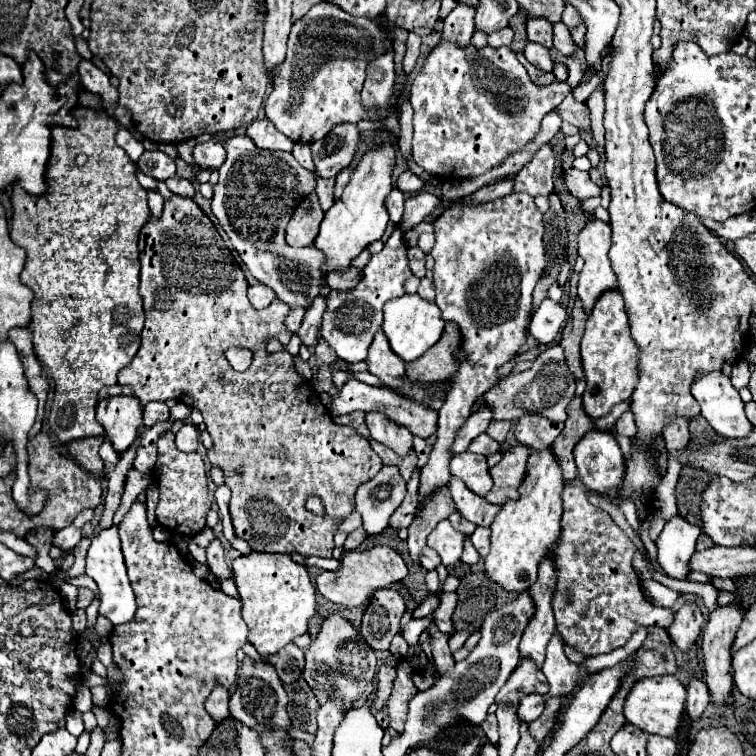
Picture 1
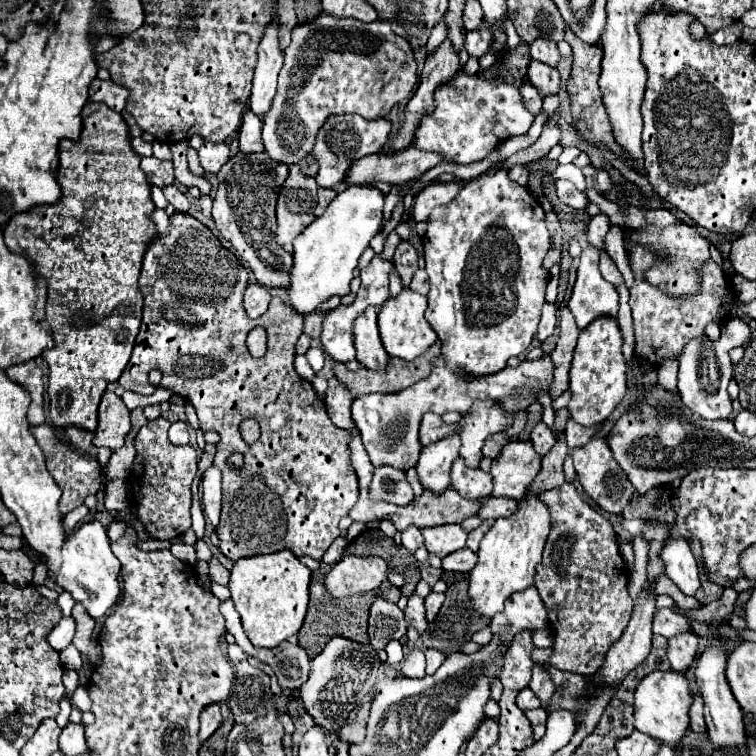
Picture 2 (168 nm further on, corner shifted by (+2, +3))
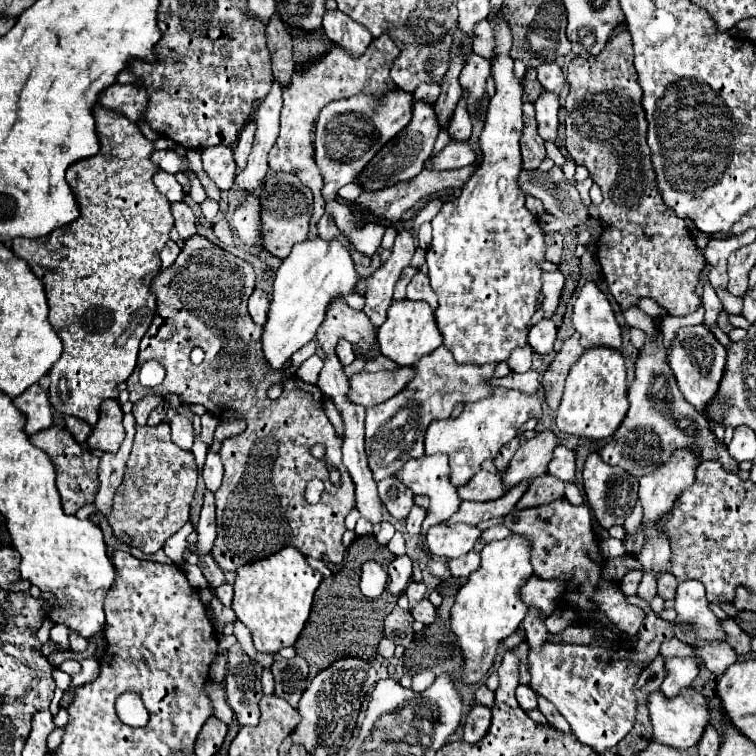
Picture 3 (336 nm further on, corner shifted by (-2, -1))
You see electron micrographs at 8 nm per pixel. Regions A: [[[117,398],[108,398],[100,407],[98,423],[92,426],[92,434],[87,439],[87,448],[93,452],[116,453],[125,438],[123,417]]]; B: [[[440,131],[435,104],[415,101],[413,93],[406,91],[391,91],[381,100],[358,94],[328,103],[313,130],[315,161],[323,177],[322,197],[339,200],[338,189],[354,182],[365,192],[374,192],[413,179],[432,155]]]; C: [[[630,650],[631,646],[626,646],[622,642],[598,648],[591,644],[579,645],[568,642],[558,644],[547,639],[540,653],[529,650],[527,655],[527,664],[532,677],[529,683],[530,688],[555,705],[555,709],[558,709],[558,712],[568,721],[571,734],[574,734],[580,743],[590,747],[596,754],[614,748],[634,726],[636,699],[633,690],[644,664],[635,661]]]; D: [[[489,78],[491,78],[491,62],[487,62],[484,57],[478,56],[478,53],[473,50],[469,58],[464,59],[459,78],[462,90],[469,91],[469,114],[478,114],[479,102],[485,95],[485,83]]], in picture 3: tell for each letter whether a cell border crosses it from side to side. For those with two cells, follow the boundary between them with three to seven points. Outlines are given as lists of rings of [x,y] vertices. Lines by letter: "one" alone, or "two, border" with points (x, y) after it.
A: one
B: two, border (415, 101), (411, 107), (409, 121), (362, 168), (355, 178), (356, 181)
C: one
D: one

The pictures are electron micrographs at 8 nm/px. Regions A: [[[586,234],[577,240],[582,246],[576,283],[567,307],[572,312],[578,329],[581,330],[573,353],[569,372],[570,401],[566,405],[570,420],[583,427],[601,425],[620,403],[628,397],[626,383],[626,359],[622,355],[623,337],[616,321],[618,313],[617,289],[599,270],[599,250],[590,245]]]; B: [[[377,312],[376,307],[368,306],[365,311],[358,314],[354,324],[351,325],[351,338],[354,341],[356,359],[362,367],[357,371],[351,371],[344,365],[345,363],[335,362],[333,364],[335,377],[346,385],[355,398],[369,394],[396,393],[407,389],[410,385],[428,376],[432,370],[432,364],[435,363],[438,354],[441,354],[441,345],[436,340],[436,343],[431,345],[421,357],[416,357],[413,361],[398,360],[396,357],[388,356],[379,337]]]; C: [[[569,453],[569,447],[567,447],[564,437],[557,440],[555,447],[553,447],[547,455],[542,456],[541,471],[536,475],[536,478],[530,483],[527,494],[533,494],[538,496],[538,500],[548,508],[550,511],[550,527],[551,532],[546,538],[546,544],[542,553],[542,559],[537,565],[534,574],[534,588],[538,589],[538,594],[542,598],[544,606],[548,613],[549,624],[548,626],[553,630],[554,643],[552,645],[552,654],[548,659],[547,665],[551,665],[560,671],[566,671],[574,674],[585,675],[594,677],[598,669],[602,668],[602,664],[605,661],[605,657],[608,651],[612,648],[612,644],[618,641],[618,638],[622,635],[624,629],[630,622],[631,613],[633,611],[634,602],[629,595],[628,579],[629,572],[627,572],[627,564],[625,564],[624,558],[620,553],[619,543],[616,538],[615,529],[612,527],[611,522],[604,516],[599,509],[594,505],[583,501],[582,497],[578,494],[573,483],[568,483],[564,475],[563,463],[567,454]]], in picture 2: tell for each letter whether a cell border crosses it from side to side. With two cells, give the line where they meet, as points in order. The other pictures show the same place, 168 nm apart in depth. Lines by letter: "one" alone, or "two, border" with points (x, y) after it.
A: two, border (615, 318), (599, 316), (581, 330)
B: two, border (389, 356), (382, 369), (374, 370), (362, 367)
C: two, border (566, 481), (551, 488), (537, 495)

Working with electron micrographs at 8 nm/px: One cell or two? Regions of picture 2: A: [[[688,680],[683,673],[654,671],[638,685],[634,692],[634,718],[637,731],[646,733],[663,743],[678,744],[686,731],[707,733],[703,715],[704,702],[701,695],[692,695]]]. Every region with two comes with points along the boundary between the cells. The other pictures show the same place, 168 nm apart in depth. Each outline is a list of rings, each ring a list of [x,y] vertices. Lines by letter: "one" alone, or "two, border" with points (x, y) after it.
A: two, border (693, 695), (688, 711), (689, 728)

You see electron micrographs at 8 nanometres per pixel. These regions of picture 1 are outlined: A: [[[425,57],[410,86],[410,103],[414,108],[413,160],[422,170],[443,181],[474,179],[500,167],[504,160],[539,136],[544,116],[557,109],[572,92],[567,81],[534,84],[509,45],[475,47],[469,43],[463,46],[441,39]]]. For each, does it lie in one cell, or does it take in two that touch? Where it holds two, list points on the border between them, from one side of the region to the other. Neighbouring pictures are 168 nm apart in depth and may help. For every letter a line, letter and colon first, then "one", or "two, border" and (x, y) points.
A: one

